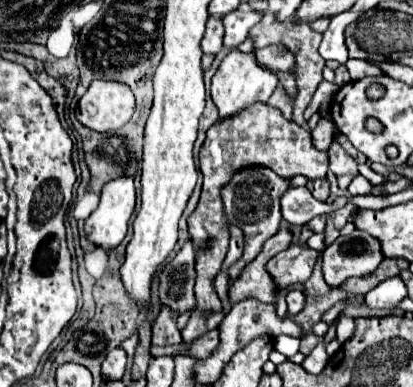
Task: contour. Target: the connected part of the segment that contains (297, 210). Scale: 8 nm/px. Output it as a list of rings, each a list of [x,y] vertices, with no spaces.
[[[305,186],[289,188],[281,198],[281,214],[283,214],[283,220],[287,220],[289,224],[305,226],[311,218],[319,214],[329,214],[343,207],[348,201],[345,197],[339,197],[329,205],[319,202]]]

